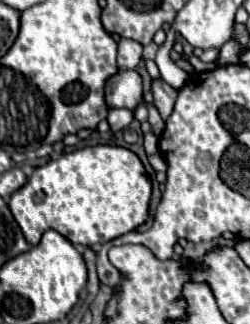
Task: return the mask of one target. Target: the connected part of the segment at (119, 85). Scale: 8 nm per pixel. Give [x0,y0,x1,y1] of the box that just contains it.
[105,70,143,110]

